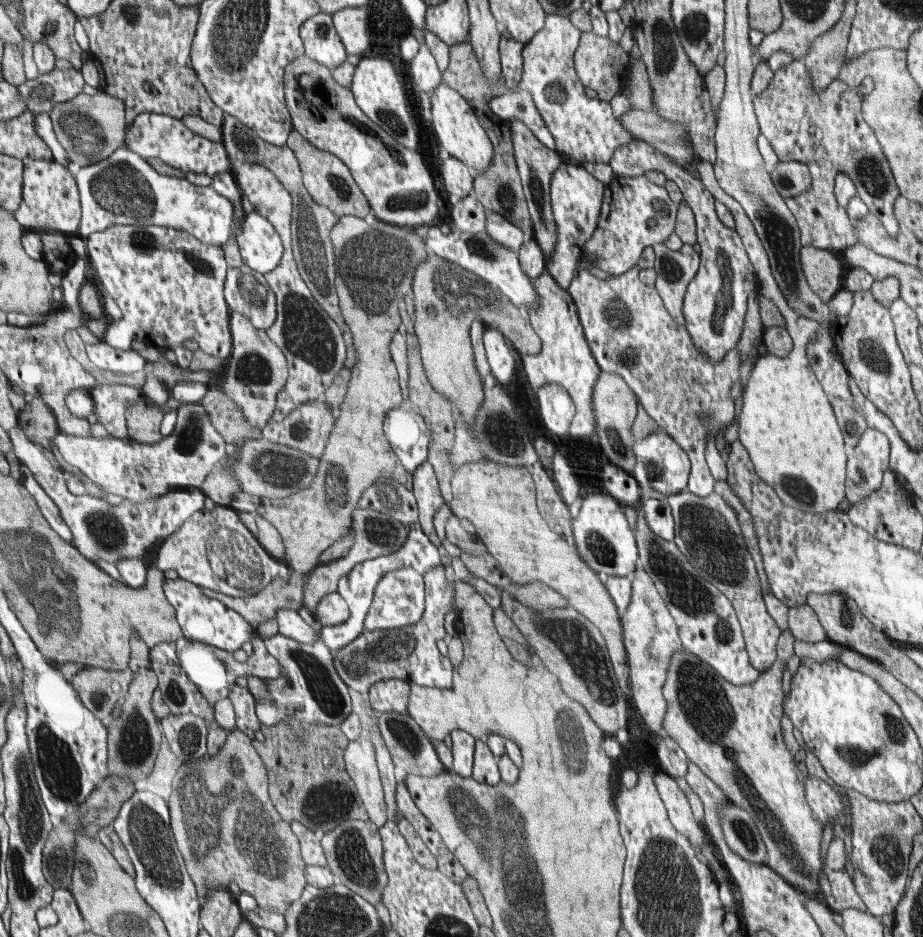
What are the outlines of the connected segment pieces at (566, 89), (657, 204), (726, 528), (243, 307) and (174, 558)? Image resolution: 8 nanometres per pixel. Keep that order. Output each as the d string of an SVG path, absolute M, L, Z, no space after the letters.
M545 15L544 26L534 34L522 50L522 83L530 91L555 143L556 152L568 164L584 162L609 163L618 147L632 143L634 136L613 115L609 100L590 98L577 75L574 56L580 46L580 30L569 17Z
M615 175L613 181L605 185L606 192L604 203L601 203L601 218L597 230L594 231L593 238L586 243L584 255L588 260L592 259L597 268L608 272L608 274L620 275L628 272L634 267L642 250L646 246L654 246L656 243L663 243L672 232L676 231L679 204L674 203L669 197L669 186L658 186L650 182L648 178L642 176L618 176Z
M687 489L668 499L649 498L644 500L645 520L654 534L666 541L673 541L700 572L706 572L710 584L718 584L726 596L730 596L737 616L742 616L741 629L746 632L745 647L750 648L749 659L760 674L766 672L776 658L776 640L782 628L768 614L763 599L762 587L752 556L748 554L741 523L733 506L726 504L725 497L713 492L707 497L691 493Z
M246 265L230 268L229 278L225 280L225 295L230 310L249 317L257 328L267 329L276 322L277 295L269 287L268 279L261 272Z
M216 505L212 510L200 509L192 515L176 535L162 544L152 566L162 572L177 570L180 579L233 597L256 595L274 579L289 578L294 572L285 559L266 552L261 542L249 532L239 512L222 505Z

